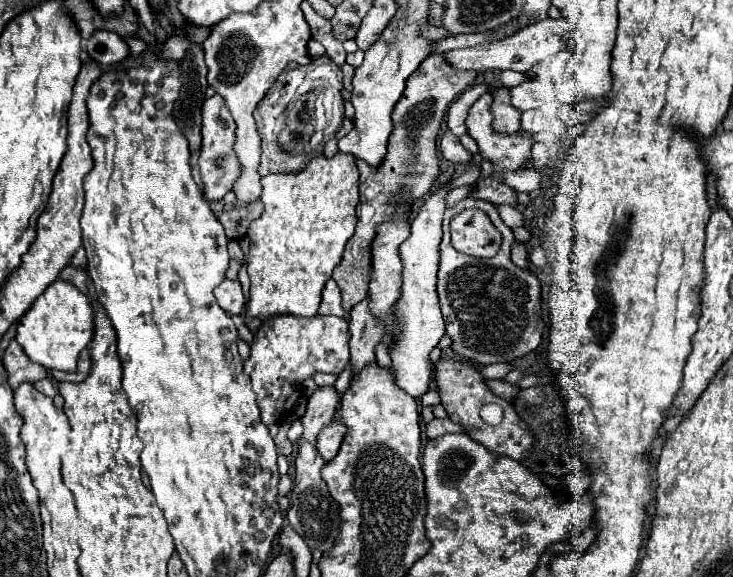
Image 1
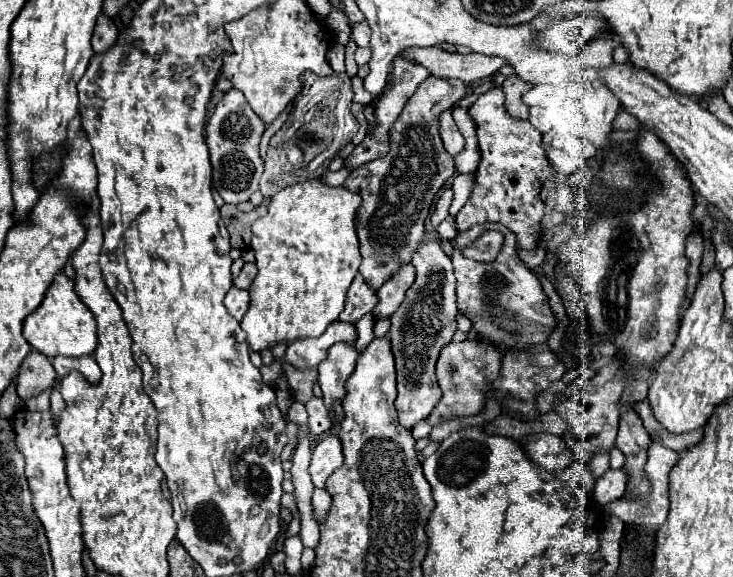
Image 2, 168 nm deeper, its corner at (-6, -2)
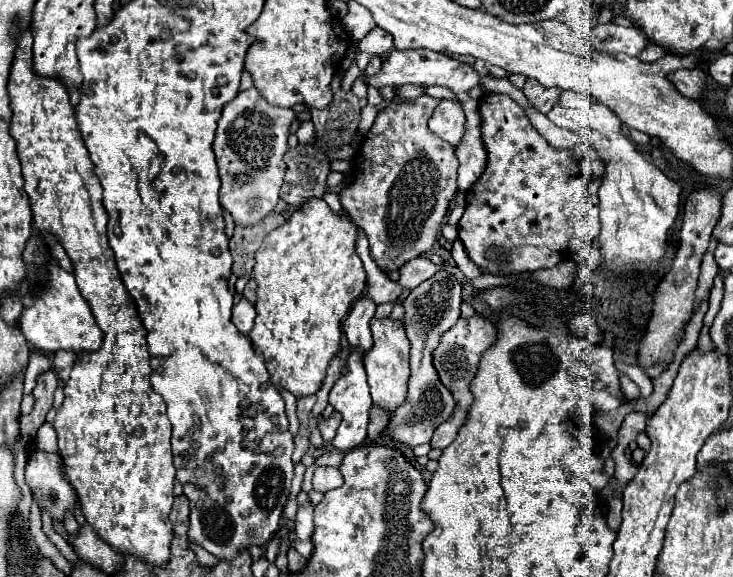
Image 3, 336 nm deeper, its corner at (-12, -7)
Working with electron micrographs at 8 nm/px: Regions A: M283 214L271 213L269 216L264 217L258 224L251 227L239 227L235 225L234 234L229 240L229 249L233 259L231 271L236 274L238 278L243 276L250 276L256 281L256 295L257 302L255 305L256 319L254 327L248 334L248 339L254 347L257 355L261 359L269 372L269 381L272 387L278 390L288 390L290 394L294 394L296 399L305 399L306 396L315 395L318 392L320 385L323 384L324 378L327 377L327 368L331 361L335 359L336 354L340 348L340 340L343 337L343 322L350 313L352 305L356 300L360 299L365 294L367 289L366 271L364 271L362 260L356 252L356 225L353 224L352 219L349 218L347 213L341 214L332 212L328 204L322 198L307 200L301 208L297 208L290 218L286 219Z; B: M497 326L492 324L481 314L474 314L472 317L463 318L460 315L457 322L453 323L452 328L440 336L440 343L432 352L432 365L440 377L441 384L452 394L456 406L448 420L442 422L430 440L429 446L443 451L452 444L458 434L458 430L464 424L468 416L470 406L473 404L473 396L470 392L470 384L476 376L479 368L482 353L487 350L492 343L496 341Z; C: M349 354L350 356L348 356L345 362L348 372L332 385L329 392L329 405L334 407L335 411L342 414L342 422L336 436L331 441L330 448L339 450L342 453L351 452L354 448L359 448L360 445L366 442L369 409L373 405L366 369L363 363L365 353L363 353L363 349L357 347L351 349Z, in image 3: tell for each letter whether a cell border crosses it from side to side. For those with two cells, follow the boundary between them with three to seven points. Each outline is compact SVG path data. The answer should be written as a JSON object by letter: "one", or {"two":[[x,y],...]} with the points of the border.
{"A":{"two":[[286,219],[282,224],[270,231],[261,241],[253,256],[254,263],[251,275]]},"B":"one","C":"one"}

